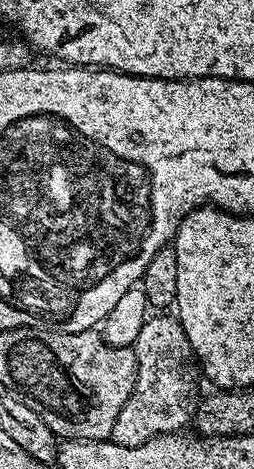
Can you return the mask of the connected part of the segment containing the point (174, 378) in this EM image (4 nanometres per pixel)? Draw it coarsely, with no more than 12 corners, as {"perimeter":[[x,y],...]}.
{"perimeter":[[150,315],[111,437],[128,448],[196,417],[199,368],[176,315]]}

